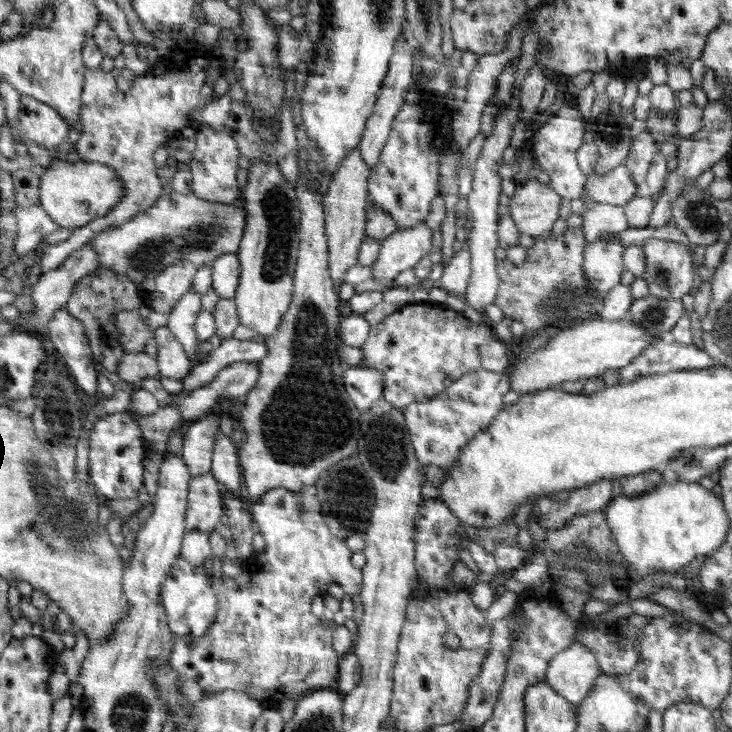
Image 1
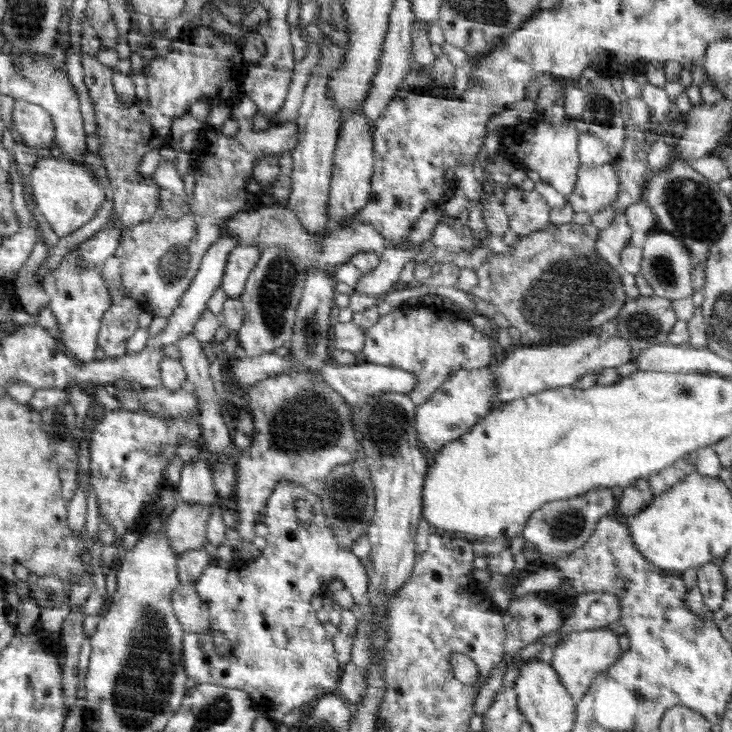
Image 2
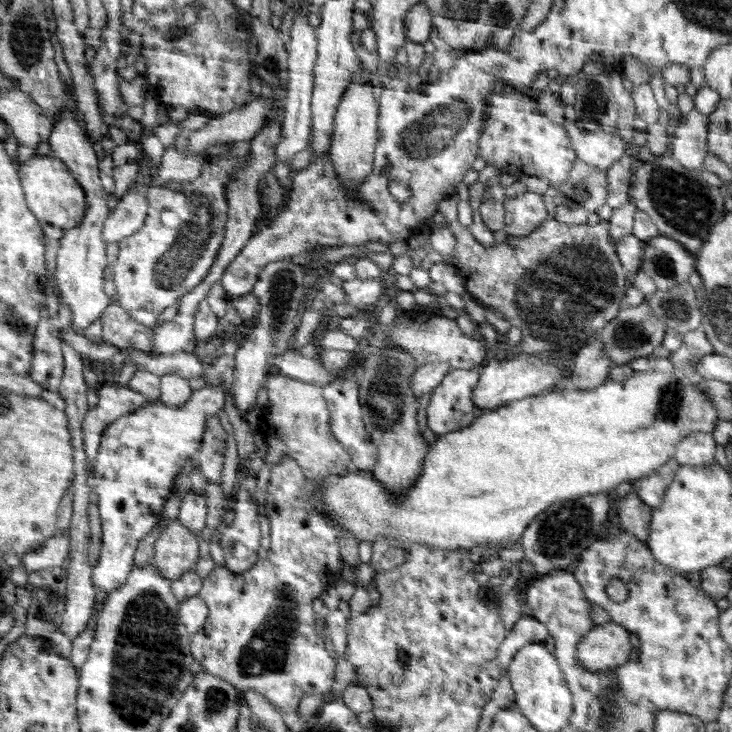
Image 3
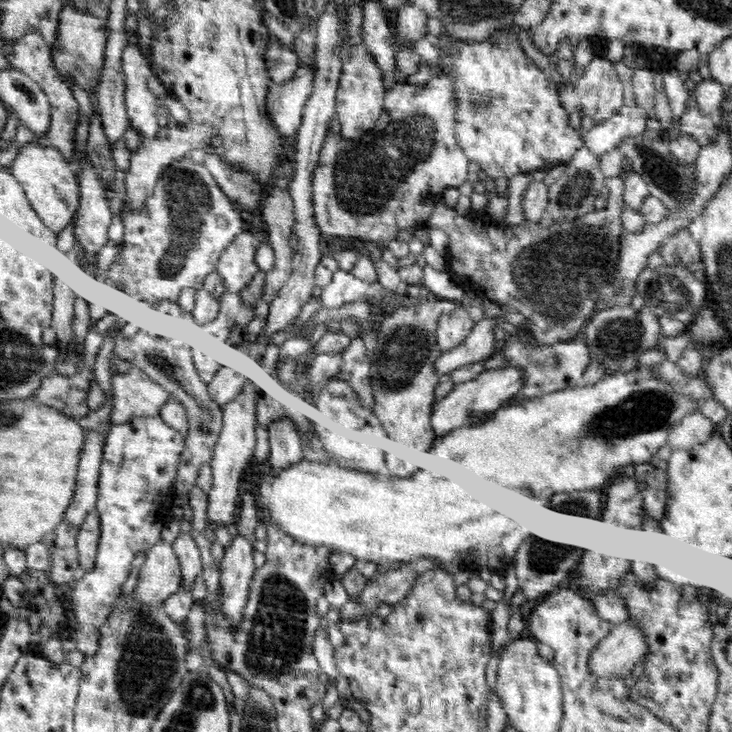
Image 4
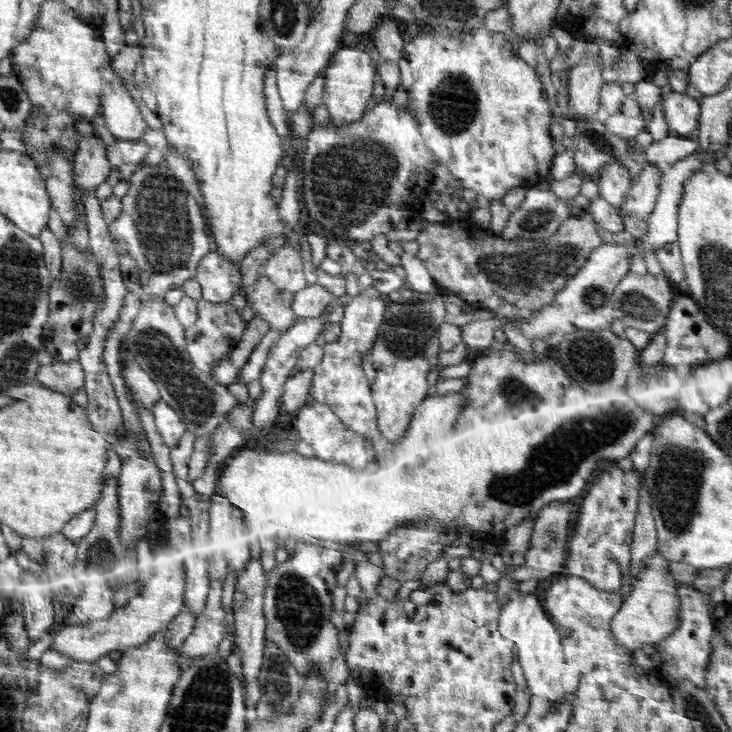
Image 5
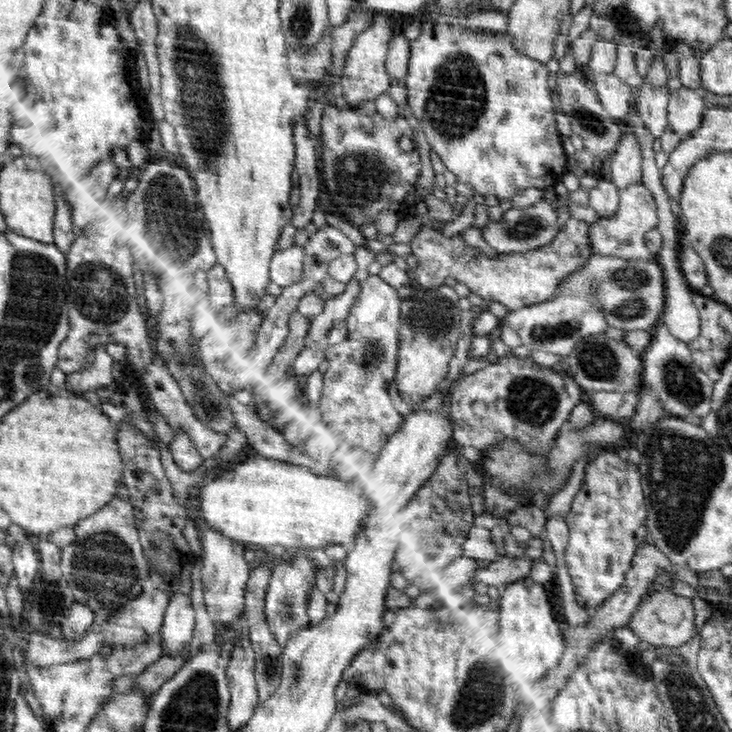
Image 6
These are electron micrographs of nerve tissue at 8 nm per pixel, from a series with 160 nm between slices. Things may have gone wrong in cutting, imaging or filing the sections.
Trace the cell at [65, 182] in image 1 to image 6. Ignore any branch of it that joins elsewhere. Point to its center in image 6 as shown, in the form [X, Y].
[28, 206]

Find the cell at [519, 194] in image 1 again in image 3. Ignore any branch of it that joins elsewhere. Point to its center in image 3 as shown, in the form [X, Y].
[525, 213]

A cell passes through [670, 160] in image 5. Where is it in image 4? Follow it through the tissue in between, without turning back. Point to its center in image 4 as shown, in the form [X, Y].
[703, 129]

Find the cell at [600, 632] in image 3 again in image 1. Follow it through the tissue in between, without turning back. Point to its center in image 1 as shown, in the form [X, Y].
[573, 675]

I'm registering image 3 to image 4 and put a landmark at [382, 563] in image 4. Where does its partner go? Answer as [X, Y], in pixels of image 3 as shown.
[387, 553]

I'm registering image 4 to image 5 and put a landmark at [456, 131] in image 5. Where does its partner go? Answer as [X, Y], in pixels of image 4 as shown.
[474, 126]

